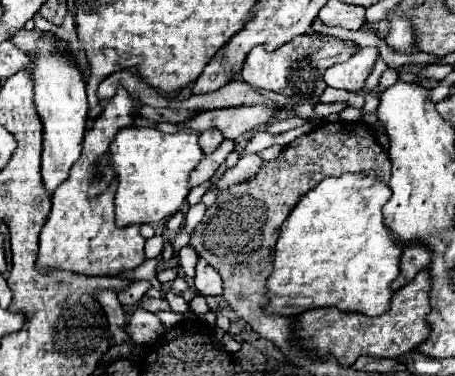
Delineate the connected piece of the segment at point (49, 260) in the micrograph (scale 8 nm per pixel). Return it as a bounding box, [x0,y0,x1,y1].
[36,158,146,276]

